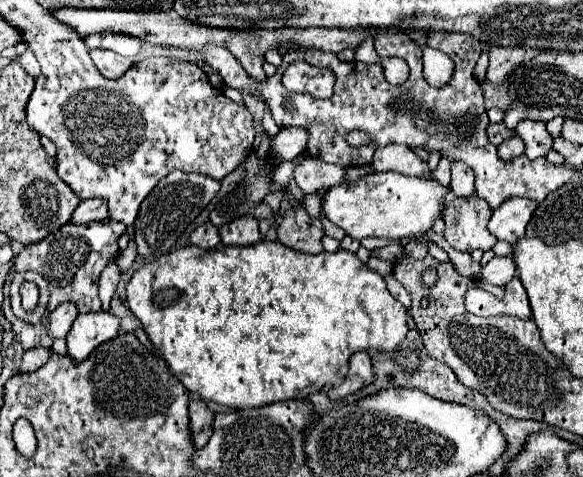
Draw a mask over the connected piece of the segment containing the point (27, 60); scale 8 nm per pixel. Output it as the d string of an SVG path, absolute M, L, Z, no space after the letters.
M28 49L22 57L16 57L16 61L20 61L22 65L24 65L24 69L28 71L28 73L32 73L34 77L40 73L40 65L38 65L38 61L36 61L36 55Z

